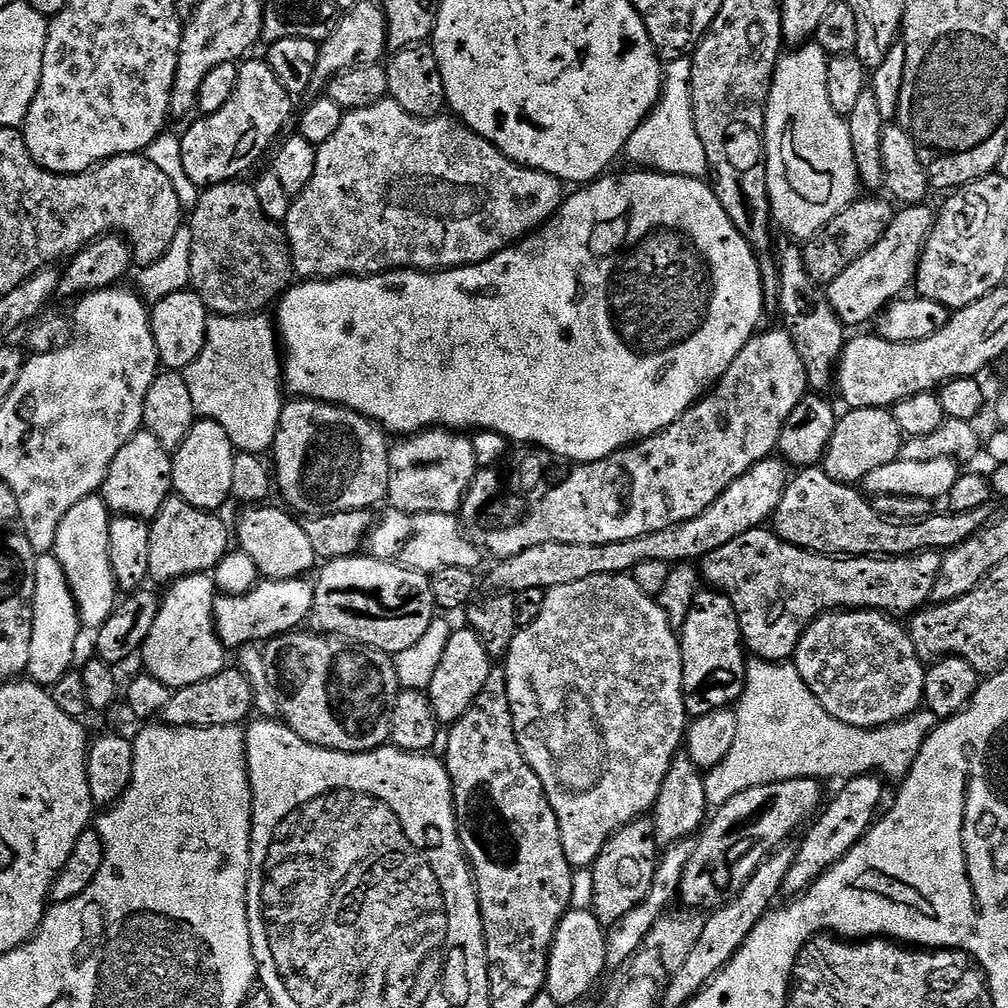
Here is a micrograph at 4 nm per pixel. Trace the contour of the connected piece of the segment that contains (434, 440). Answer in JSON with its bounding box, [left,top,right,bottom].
[387,426,478,514]

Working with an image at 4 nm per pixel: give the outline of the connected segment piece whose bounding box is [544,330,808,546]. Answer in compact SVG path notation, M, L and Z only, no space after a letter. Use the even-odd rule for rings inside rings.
M761 331L753 336L711 391L687 408L670 426L655 432L643 442L621 448L618 453L620 472L616 469L615 459L609 458L573 467L576 469L563 477L564 488L553 483L544 494L548 502L558 504L560 543L579 546L622 543L684 524L707 511L728 485L746 474L756 463L764 457L771 457L780 433L793 419L792 411L799 406L800 399L802 404L804 391L808 388L804 381L804 357L787 331L779 331ZM576 507L582 508L578 518L581 524L574 525Z

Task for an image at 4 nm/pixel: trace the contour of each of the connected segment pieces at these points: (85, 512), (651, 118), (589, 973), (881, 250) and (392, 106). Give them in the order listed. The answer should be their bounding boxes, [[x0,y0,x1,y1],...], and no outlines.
[[53,494,118,630],[626,58,709,177],[547,909,608,1003],[826,206,934,329],[286,98,562,278]]

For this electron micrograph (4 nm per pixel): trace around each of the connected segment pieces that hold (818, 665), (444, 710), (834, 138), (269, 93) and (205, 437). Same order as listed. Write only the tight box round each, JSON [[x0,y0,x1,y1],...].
[[794,607,926,729],[426,627,494,726],[766,42,858,242],[180,59,293,186],[172,418,237,510]]

